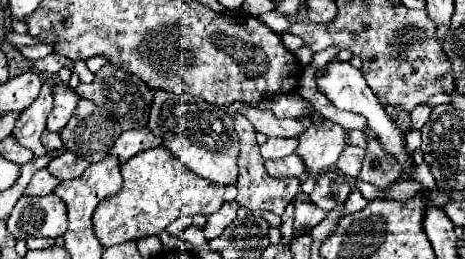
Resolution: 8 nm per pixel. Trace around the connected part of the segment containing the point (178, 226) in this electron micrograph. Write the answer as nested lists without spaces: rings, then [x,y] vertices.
[[[178,218],[178,220],[174,220],[166,230],[168,230],[172,236],[180,238],[180,236],[182,236],[182,232],[184,232],[190,224],[192,224],[192,218]]]

